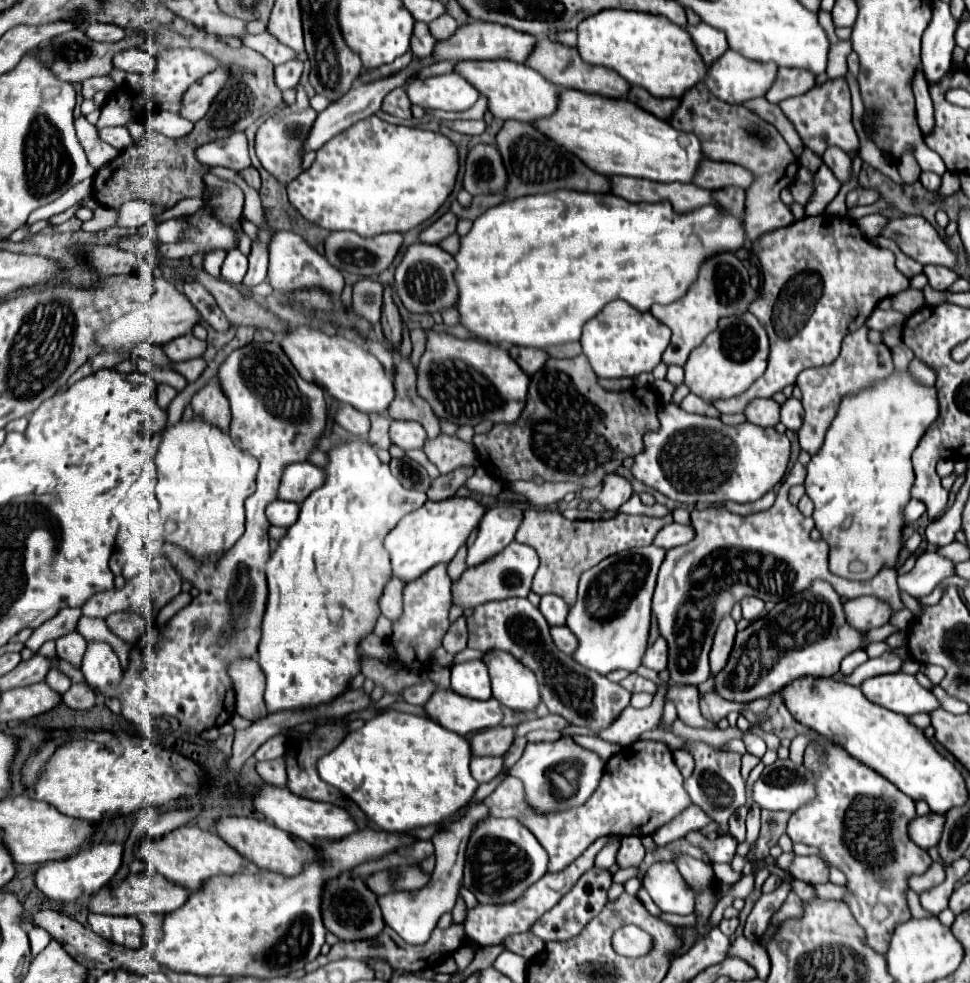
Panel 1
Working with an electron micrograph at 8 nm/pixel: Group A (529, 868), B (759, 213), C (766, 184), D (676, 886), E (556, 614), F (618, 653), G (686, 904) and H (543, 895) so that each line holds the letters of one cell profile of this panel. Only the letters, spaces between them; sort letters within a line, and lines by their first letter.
A
B C
D G
E
F
H

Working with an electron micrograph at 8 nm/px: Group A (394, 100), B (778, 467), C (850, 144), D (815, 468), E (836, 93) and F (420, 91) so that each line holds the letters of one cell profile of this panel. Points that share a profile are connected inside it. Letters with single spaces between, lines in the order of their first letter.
A
B
C E
D
F

